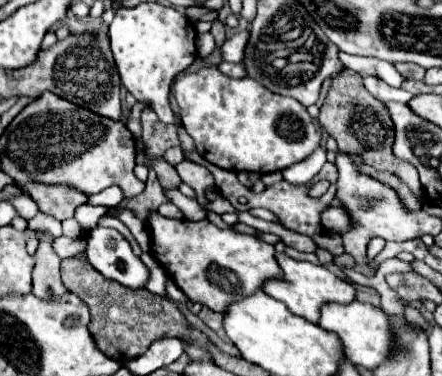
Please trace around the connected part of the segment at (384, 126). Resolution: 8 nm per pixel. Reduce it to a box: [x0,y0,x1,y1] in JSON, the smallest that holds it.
[318,69,422,197]

